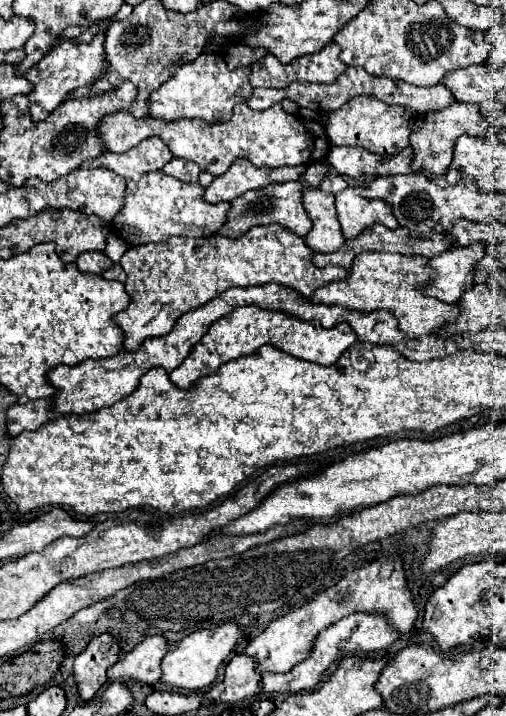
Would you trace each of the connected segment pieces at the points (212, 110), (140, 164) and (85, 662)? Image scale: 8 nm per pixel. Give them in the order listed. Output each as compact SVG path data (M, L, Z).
M203 52L197 60L181 66L157 92L151 94L151 116L161 120L181 120L181 118L201 118L209 124L227 122L231 110L237 102L247 102L251 96L249 84L251 66L241 66L229 70L223 56L213 52Z
M145 138L141 144L137 144L135 148L123 152L123 154L113 154L113 152L105 152L95 160L85 162L85 168L109 168L115 174L123 176L125 180L137 180L147 172L153 170L161 170L169 160L173 158L171 150L167 148L167 144L157 138Z
M111 634L95 636L75 658L73 676L81 700L91 700L105 684L105 670L119 658L119 644Z

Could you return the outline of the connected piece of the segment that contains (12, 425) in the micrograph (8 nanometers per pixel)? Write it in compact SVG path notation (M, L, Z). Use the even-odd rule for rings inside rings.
M29 400L27 404L15 404L7 410L7 430L17 436L25 430L37 430L53 416L51 400Z

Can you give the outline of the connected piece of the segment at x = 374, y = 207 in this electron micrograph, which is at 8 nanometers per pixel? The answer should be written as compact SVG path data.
M349 186L335 196L337 216L345 238L353 238L373 224L383 224L391 230L399 226L393 216L393 208L389 208L385 200L363 198L361 196L363 190L365 190L363 186L353 186L353 188Z

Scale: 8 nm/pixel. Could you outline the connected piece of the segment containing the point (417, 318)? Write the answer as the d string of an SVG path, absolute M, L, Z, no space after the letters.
M365 252L353 262L351 276L333 284L325 284L313 294L313 302L339 304L349 310L389 310L399 320L399 328L409 338L419 338L423 334L433 334L451 320L455 320L461 310L455 304L439 302L437 298L425 296L423 288L429 286L433 278L433 268L429 268L429 258L415 254L391 254L391 252Z

